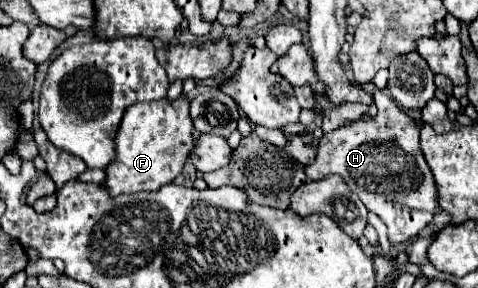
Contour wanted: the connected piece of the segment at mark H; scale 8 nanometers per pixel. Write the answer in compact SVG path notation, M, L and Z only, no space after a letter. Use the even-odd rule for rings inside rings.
M378 90L374 94L374 98L376 98L378 114L376 116L364 114L358 120L354 120L352 124L346 124L340 130L324 134L320 140L316 160L312 164L308 164L304 170L306 170L308 178L326 178L330 174L342 176L344 182L350 186L350 190L354 190L362 198L364 206L370 212L378 214L380 220L388 226L390 244L400 244L400 242L406 242L408 238L416 236L422 228L426 228L432 222L434 212L438 208L436 186L434 186L430 168L426 166L422 148L420 148L420 130L414 126L412 118L396 106L396 102L390 98L390 94Z

